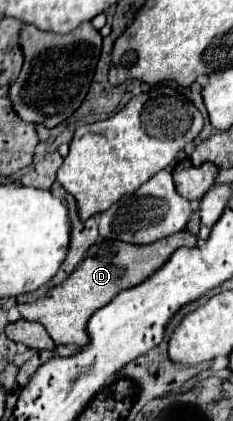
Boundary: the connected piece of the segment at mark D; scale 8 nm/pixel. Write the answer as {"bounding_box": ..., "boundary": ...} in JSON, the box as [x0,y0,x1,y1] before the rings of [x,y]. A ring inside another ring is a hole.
{"bounding_box":[17,230,197,348],"boundary":[[[183,230],[175,236],[167,236],[167,240],[157,240],[155,244],[147,246],[127,244],[121,240],[101,240],[89,248],[83,264],[79,264],[79,268],[75,268],[75,272],[71,272],[71,276],[63,284],[51,288],[51,292],[47,292],[37,302],[19,304],[17,308],[29,322],[43,324],[55,344],[75,344],[83,348],[89,342],[85,326],[91,314],[103,308],[103,304],[111,302],[111,298],[115,298],[121,290],[137,286],[145,278],[149,278],[181,246],[197,246],[197,236]]]}

